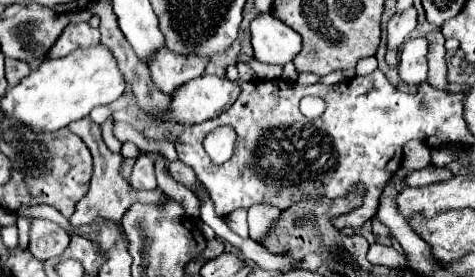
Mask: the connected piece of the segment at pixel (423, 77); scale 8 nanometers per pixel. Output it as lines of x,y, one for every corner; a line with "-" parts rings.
417,37
403,45
399,57
399,77
409,85
423,85
427,81
427,39

